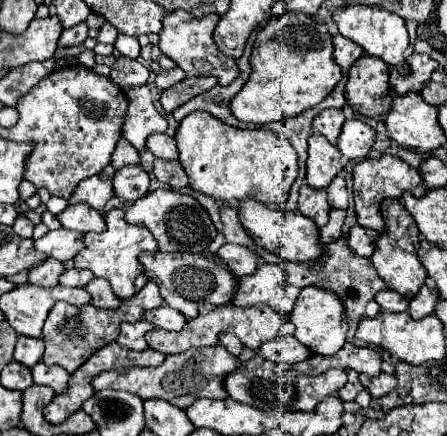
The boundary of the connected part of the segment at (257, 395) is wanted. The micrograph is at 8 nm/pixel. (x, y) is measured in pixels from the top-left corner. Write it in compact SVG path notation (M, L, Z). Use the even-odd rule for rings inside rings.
M220 333L220 345L224 349L240 349L240 351L236 351L236 355L242 361L242 365L232 375L226 377L228 395L232 399L236 399L238 403L254 405L256 409L260 409L264 413L288 411L288 409L290 411L312 411L326 395L334 395L338 389L342 389L346 385L346 371L330 369L324 375L308 377L292 367L282 367L282 365L274 365L270 361L260 359L254 351L246 349L232 333ZM310 385L312 385L312 393L308 389Z

